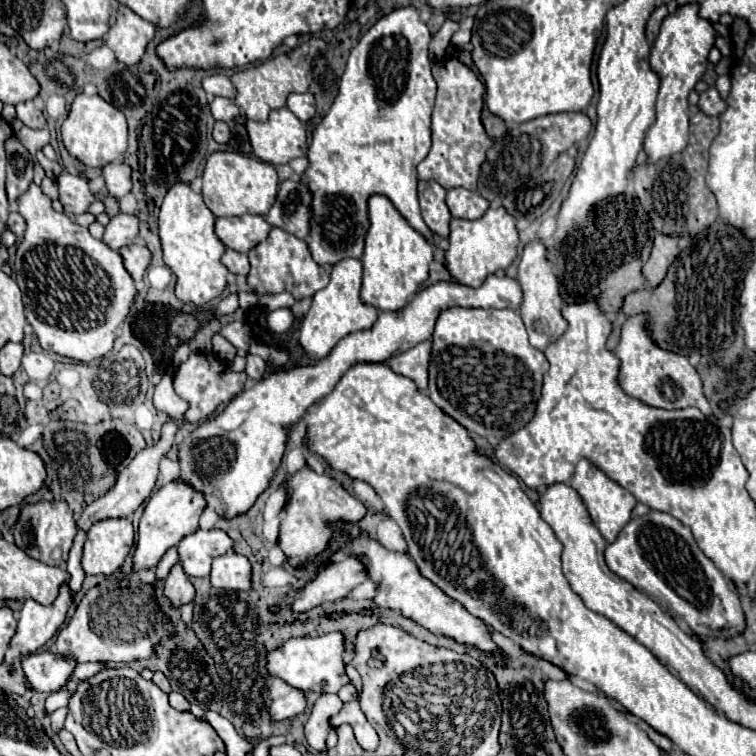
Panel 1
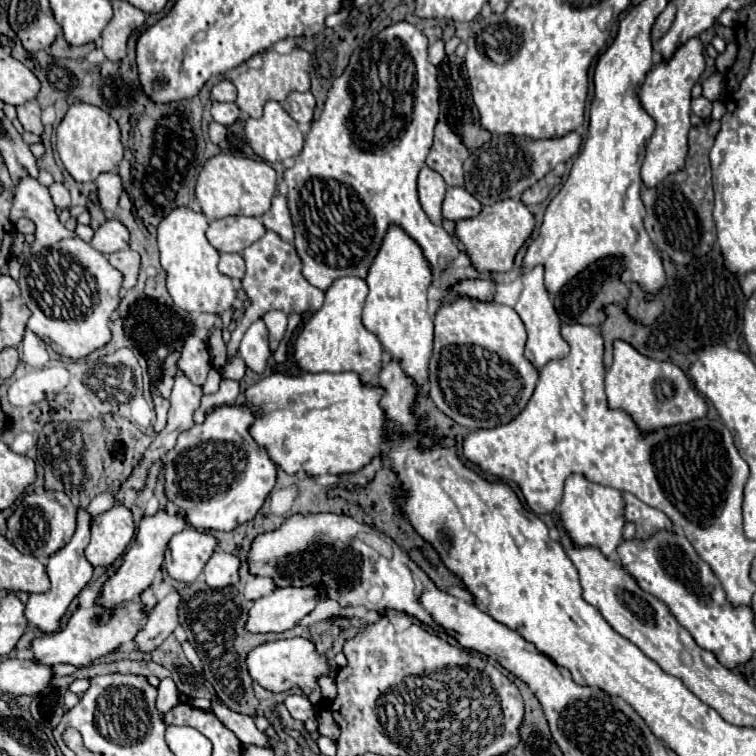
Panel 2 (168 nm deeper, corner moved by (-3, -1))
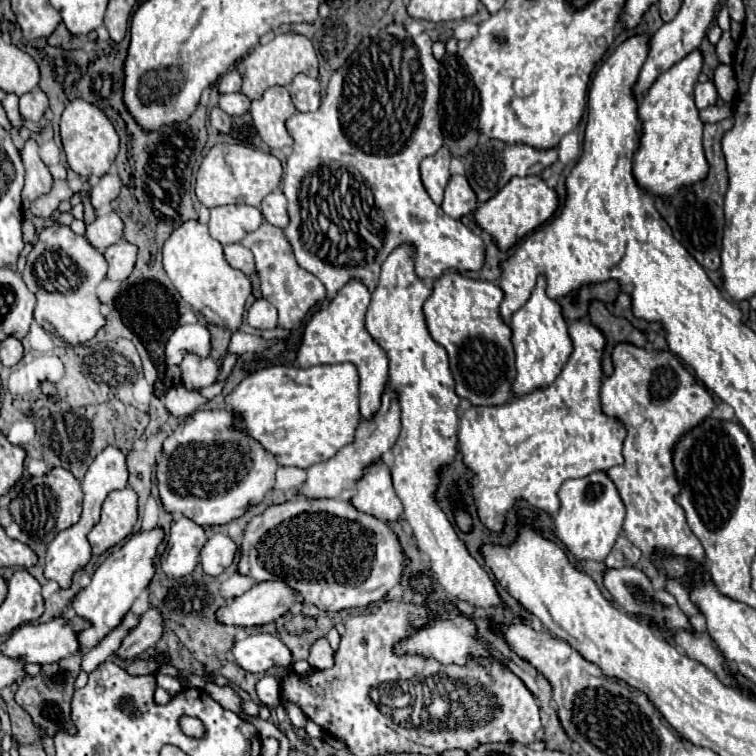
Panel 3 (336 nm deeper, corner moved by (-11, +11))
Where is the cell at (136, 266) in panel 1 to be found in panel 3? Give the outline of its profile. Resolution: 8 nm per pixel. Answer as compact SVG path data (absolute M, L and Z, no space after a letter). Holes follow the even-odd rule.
M121 240L105 250L105 258L109 262L109 280L127 280L137 262L137 246Z

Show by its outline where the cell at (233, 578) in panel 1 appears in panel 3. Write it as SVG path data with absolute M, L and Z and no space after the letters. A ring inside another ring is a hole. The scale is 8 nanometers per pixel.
M213 534L201 550L201 564L209 576L219 576L235 558L237 546L225 534Z

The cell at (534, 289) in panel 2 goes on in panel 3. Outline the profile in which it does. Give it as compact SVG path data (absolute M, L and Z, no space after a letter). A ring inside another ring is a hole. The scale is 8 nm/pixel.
M545 276L537 278L535 290L529 296L529 300L513 314L511 318L511 330L513 330L513 344L515 344L515 364L517 364L517 380L515 380L515 396L527 394L535 388L543 388L551 384L563 364L569 360L573 352L573 340L567 332L567 322L561 314L561 306L557 300L549 298L545 292Z

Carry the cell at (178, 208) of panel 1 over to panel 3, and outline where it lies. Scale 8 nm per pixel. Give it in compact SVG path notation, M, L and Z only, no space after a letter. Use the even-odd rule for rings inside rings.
M185 220L181 226L177 226L163 244L163 266L181 298L197 308L207 322L227 326L231 332L241 326L245 284L251 282L243 272L227 264L223 246L211 238L207 224L199 220Z

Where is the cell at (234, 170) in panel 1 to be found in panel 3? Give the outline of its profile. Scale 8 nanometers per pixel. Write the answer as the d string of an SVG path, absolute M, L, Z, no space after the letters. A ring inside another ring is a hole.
M244 142L215 144L205 156L197 172L195 192L201 204L207 208L225 204L249 204L261 206L261 200L279 188L281 182L281 162L267 152L261 152L252 144Z

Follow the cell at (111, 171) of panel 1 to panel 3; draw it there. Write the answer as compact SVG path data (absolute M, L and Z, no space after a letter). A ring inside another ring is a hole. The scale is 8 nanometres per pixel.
M109 172L99 178L99 182L91 190L91 202L95 208L101 208L103 204L113 202L121 192L121 178L117 172Z

